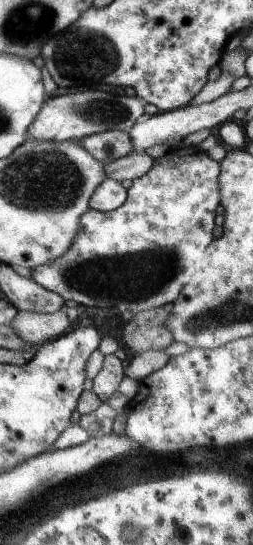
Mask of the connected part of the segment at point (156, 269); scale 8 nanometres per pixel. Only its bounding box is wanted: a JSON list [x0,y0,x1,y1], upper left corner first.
[31,146,221,314]

